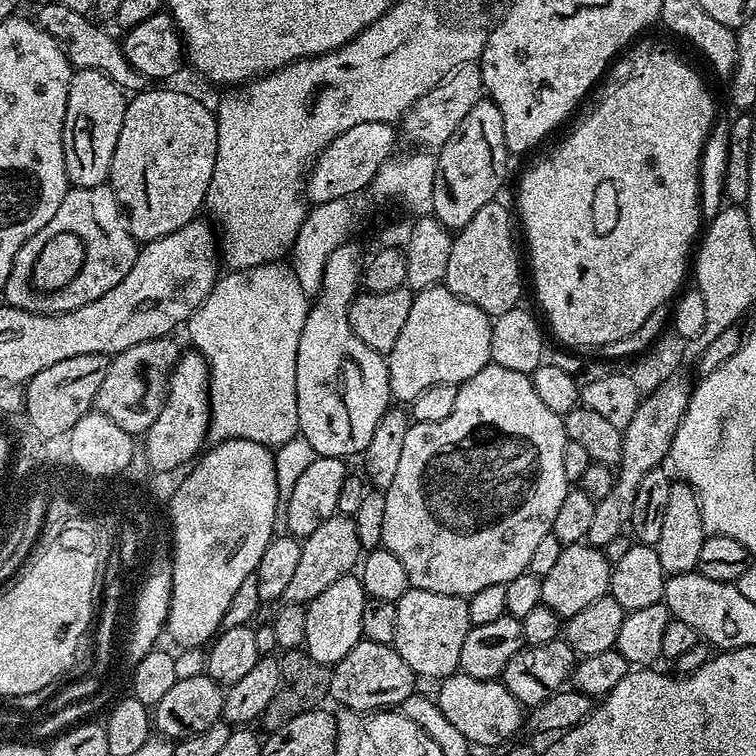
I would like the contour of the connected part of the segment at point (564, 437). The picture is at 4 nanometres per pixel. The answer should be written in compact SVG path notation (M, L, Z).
M489 363L482 370L478 370L478 374L474 374L474 378L464 381L458 387L458 399L454 402L454 410L450 413L450 418L442 418L442 422L426 422L425 424L413 423L409 427L406 434L406 443L402 445L402 458L398 465L398 471L394 473L394 482L390 482L390 486L384 492L386 498L386 514L382 517L382 538L380 543L386 550L390 550L390 554L394 554L394 558L398 558L398 562L402 562L402 567L406 570L406 578L409 585L422 590L434 590L434 594L454 594L455 596L470 597L478 594L478 590L486 590L486 586L498 586L510 583L514 578L518 578L518 574L528 571L530 566L530 558L533 551L538 546L539 540L546 538L546 534L552 531L554 526L554 518L558 515L558 509L562 506L566 494L570 491L570 481L566 478L566 469L562 466L562 450L569 440L562 417L554 414L554 410L550 410L538 399L538 393L534 391L531 375L527 372L519 372L518 370L506 370L506 366L498 366Z

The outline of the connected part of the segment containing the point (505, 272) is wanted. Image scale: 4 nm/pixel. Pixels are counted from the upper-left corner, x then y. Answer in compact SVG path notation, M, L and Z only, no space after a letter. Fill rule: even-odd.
M500 203L482 206L482 210L455 233L443 283L443 287L449 288L455 296L478 306L492 318L521 303L522 256L516 253L516 240L512 237L514 216L508 213L506 205Z

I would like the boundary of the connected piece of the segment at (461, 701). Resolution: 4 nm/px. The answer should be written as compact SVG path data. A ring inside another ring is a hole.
M457 670L453 676L446 676L439 681L437 688L440 689L434 693L436 705L442 710L446 722L459 730L469 745L481 744L484 748L499 749L505 742L511 741L511 736L525 723L525 709L499 679L479 680Z

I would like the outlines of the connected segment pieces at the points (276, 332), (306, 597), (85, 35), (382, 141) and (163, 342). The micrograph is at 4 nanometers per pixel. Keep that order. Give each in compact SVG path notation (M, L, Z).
M284 262L259 264L253 268L237 268L228 270L217 279L210 290L210 294L194 310L194 314L186 321L188 336L192 339L191 347L204 355L208 362L208 395L212 405L212 417L208 423L208 440L219 442L222 440L249 440L269 446L279 446L290 442L298 436L300 423L298 422L298 398L296 397L296 355L298 354L298 338L302 338L302 326L306 326L306 314L310 307L310 296L299 286L298 278L291 267Z
M339 514L326 518L312 534L302 540L300 549L302 558L298 558L298 567L286 586L283 599L289 604L307 606L311 600L318 598L318 594L322 594L322 590L326 590L326 586L330 586L330 582L338 582L338 578L349 575L357 567L362 549L355 519Z
M44 4L40 8L40 16L38 15L40 27L45 28L62 45L73 69L98 70L109 76L119 88L124 89L125 93L128 94L145 91L149 87L150 81L134 66L130 66L130 62L124 53L123 43L117 37L115 40L106 29L99 28L99 26L104 26L97 23L95 19L92 20L87 20L78 9L71 8L68 4Z
M362 122L362 126L350 126L330 146L320 151L320 155L312 161L310 171L306 177L306 196L313 205L330 202L334 198L343 196L352 198L371 185L374 174L382 170L387 160L391 160L396 148L398 132L392 124L386 122Z
M170 336L151 339L117 353L111 359L106 376L102 379L101 388L95 398L95 411L110 418L110 422L117 426L122 426L122 430L129 432L133 438L147 432L150 426L154 426L154 418L162 414L172 368L182 351L172 339L174 338Z

